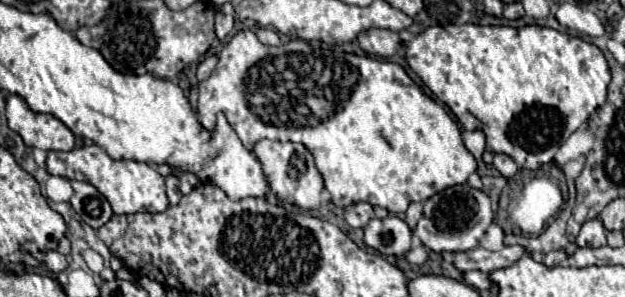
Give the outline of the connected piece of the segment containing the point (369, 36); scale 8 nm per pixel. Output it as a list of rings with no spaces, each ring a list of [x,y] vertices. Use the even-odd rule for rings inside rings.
[[[369,29],[357,35],[359,47],[371,57],[391,57],[401,49],[401,39],[389,29]]]

